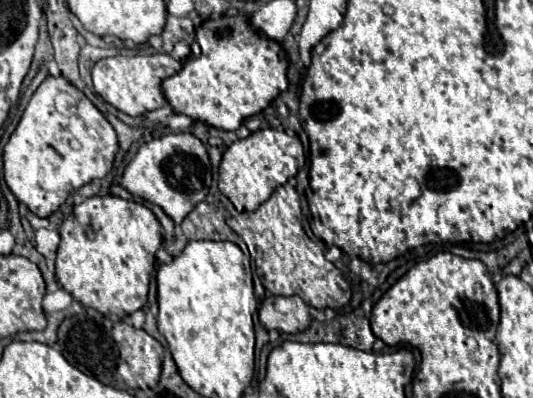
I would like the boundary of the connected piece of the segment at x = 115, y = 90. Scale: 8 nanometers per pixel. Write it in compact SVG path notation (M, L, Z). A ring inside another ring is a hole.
M156 53L156 55L136 55L136 57L108 57L94 65L92 81L98 95L108 101L112 107L120 109L126 115L138 117L148 111L164 107L168 101L162 91L162 81L182 69L182 63L172 59L170 55Z

